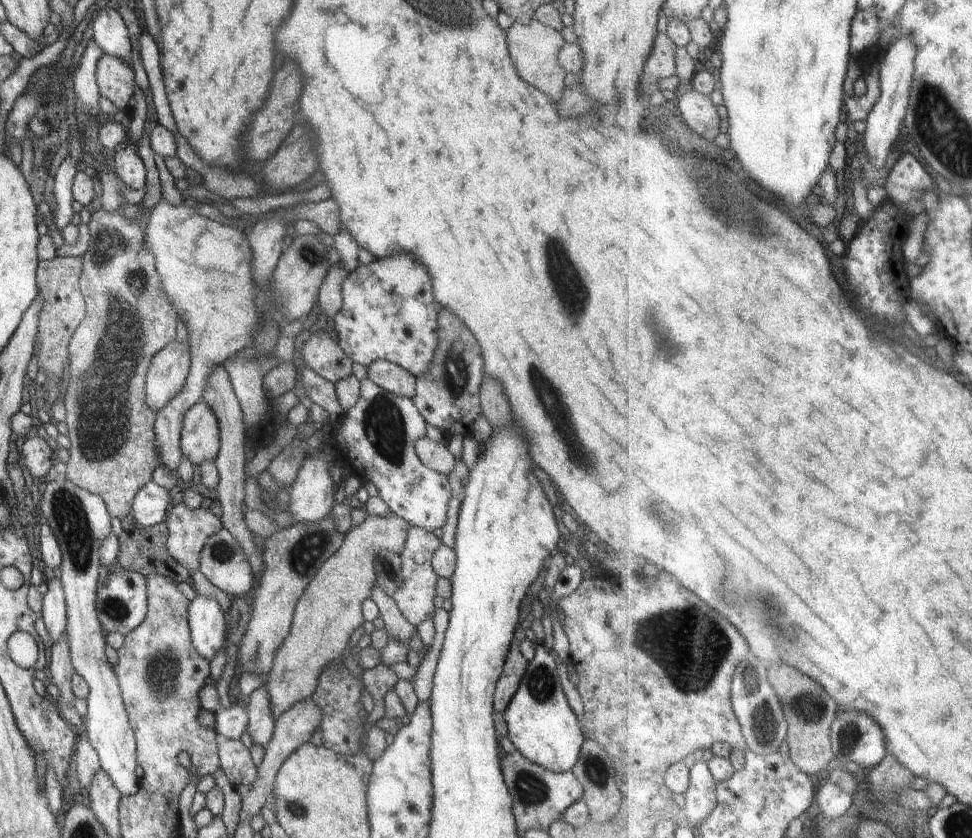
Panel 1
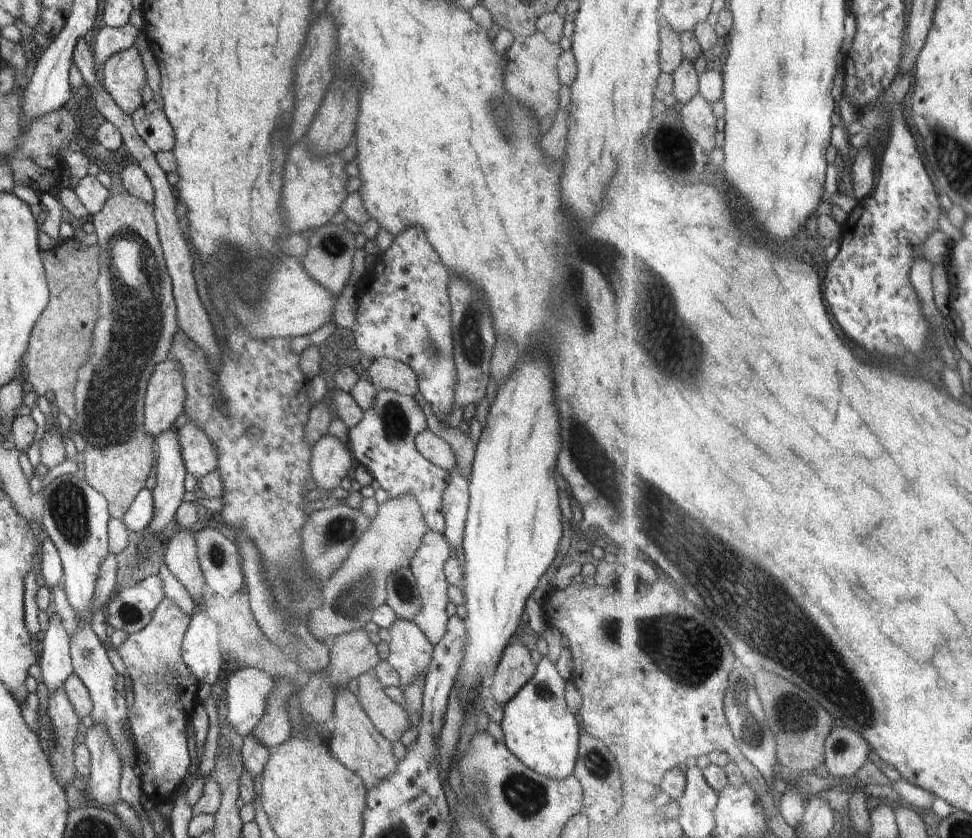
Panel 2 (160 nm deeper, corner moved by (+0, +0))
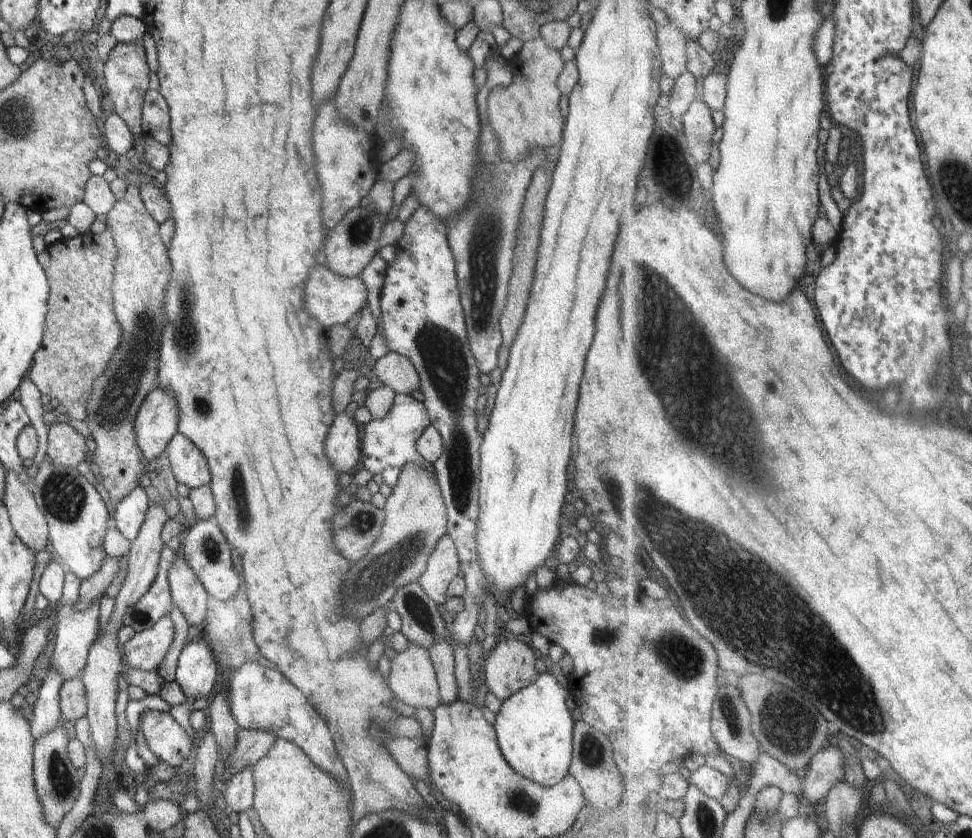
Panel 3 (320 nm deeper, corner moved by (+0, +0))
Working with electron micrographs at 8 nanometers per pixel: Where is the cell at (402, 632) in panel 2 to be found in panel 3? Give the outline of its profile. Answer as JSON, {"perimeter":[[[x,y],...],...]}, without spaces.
{"perimeter":[[[410,642],[404,651],[398,652],[390,664],[392,670],[387,678],[387,686],[396,699],[415,709],[422,707],[429,711],[433,711],[440,705],[436,672],[426,648]]]}

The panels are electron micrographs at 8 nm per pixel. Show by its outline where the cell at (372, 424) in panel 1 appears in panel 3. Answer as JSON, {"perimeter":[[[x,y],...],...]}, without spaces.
{"perimeter":[[[396,393],[392,408],[386,414],[386,418],[372,420],[364,426],[364,436],[362,436],[362,440],[360,439],[360,461],[364,464],[364,469],[372,472],[372,475],[382,476],[384,482],[392,488],[396,486],[400,472],[406,464],[414,464],[414,466],[424,468],[434,480],[437,480],[434,466],[424,460],[416,449],[420,436],[429,425],[431,423],[428,411],[423,402],[418,402],[410,395]]]}

